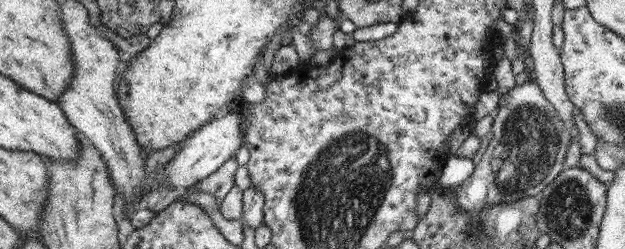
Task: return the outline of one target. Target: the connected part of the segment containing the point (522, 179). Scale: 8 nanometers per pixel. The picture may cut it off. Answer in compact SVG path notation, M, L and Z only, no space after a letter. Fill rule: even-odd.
M534 79L501 95L493 116L491 131L494 137L472 176L461 184L444 187L444 191L455 194L455 205L459 211L478 214L488 205L536 196L564 169L571 134L560 122L557 108L544 96Z

